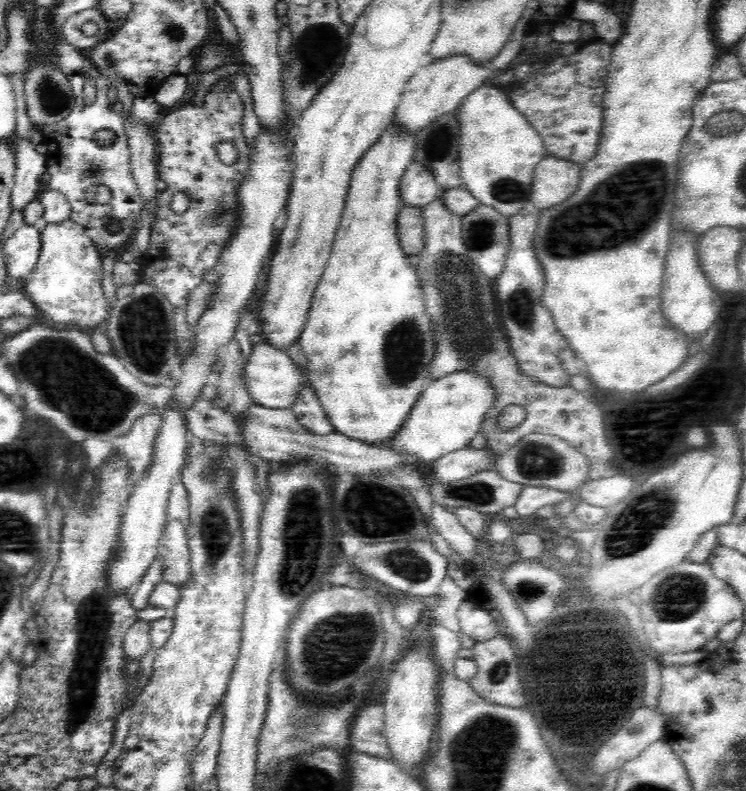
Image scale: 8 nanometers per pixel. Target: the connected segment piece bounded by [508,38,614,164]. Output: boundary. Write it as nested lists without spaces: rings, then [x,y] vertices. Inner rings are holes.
[[[596,38],[590,40],[588,46],[582,46],[580,52],[576,52],[574,56],[566,56],[566,58],[556,58],[552,60],[548,66],[530,72],[522,82],[524,86],[516,86],[508,96],[512,98],[512,106],[516,110],[520,110],[522,114],[526,114],[526,118],[530,120],[530,124],[540,132],[542,140],[544,140],[544,148],[548,150],[550,156],[560,158],[560,160],[570,160],[576,164],[584,164],[588,160],[592,160],[598,152],[598,144],[600,144],[600,134],[602,134],[602,120],[604,120],[604,96],[608,90],[608,68],[612,62],[612,46],[606,46],[604,40]]]

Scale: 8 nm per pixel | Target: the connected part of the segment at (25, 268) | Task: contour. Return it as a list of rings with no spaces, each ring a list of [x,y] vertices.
[[[24,224],[18,228],[4,244],[4,262],[8,276],[16,280],[26,280],[38,264],[42,240],[40,240],[40,226]]]

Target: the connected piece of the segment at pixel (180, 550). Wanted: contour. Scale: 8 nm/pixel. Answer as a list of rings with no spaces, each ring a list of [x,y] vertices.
[[[170,520],[164,528],[164,536],[160,540],[160,560],[164,564],[164,582],[182,588],[192,580],[188,532],[186,524],[180,520]]]

